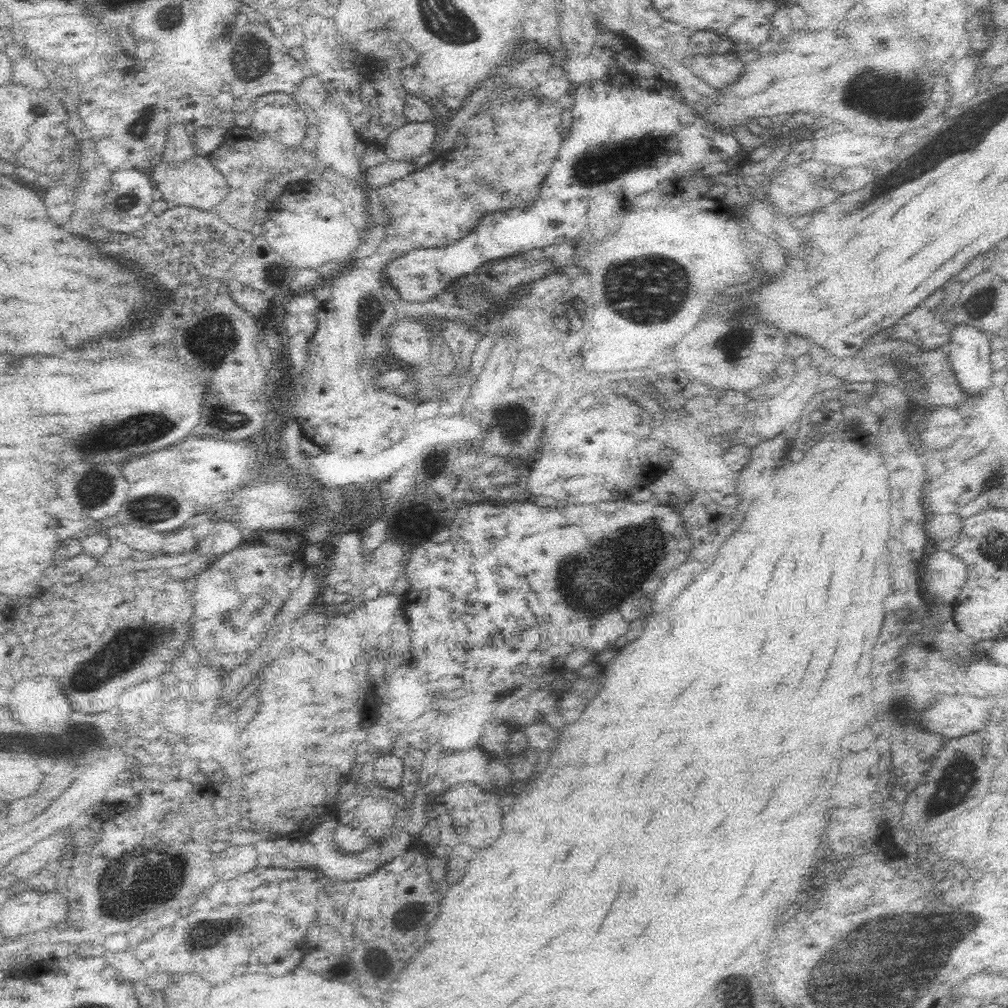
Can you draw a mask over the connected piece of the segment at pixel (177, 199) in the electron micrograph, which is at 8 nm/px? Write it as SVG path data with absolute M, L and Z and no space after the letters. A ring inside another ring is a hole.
M197 155L186 158L182 162L167 162L162 157L162 160L154 162L150 168L145 169L144 175L148 177L157 193L160 194L160 198L173 201L177 205L185 205L200 210L212 210L230 192L224 175L216 170L208 158Z

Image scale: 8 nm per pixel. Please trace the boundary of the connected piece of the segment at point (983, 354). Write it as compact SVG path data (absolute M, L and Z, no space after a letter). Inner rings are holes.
M958 324L951 329L946 339L946 346L954 371L953 381L966 392L966 398L970 398L970 396L982 398L994 386L994 373L1001 369L998 343L990 340L978 328Z

